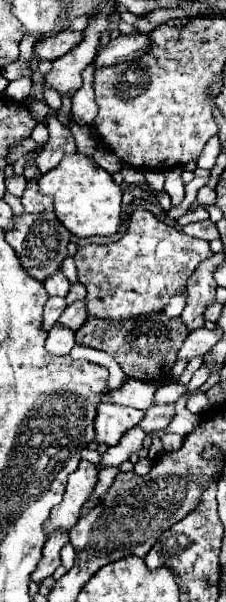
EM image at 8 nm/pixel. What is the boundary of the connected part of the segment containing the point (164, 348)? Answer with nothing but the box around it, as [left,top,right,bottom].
[76,314,188,382]

